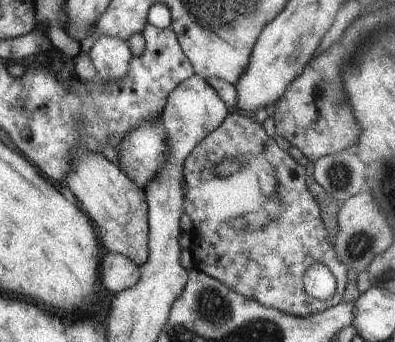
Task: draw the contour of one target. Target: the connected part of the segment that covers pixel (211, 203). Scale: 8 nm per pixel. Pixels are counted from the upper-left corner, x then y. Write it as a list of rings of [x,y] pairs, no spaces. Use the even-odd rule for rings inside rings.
[[[228,112],[223,123],[200,140],[183,161],[183,189],[186,191],[183,209],[191,217],[193,225],[189,249],[195,268],[260,305],[299,318],[338,304],[348,279],[348,267],[339,260],[334,245],[326,241],[328,233],[322,225],[318,206],[306,189],[304,171],[304,166],[298,165],[286,151],[282,151],[259,123],[240,112]],[[313,263],[325,265],[335,277],[335,290],[328,299],[319,300],[304,291],[304,271]]]

